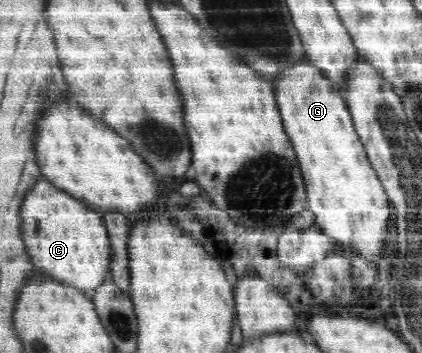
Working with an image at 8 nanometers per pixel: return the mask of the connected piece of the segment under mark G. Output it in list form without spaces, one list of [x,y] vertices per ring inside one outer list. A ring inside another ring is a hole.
[[[308,59],[300,60],[300,65],[294,65],[292,69],[286,69],[280,73],[280,77],[278,77],[278,81],[274,85],[275,88],[275,97],[276,104],[280,109],[280,116],[283,119],[283,126],[286,131],[288,131],[287,136],[291,141],[292,147],[295,149],[295,154],[297,157],[297,161],[299,162],[299,168],[302,175],[304,175],[304,186],[308,208],[312,213],[314,213],[315,222],[318,227],[322,228],[322,231],[326,233],[326,235],[330,236],[332,240],[338,241],[338,243],[350,243],[352,247],[356,247],[358,251],[360,251],[360,259],[368,260],[368,261],[378,261],[378,259],[384,259],[386,257],[386,253],[384,253],[384,247],[386,247],[386,229],[388,229],[388,221],[390,221],[390,200],[385,192],[385,189],[380,182],[378,176],[376,176],[375,169],[372,169],[371,163],[367,158],[367,153],[365,152],[363,143],[360,141],[358,134],[355,130],[355,125],[352,121],[352,115],[348,112],[348,107],[345,105],[345,100],[343,99],[342,92],[336,90],[332,81],[328,80],[328,77],[325,76],[324,73],[314,65],[311,65]]]

